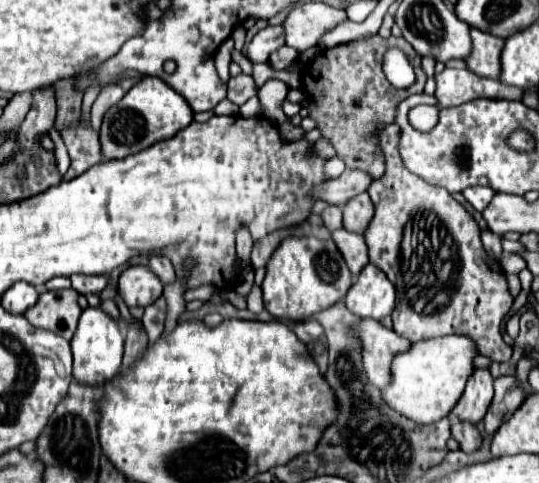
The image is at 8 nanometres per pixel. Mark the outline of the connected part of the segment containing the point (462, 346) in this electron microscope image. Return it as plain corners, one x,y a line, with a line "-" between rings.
445,335
429,341
413,343
407,353
393,359
393,381
383,389
383,399
397,413
407,419
425,425
435,423
449,415
459,397
463,395
469,375
475,371
473,359
477,357
477,345
465,335

